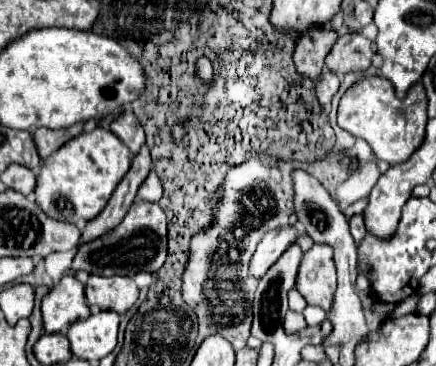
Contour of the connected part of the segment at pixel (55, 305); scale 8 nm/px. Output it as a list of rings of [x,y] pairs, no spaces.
[[[65,274],[41,304],[43,310],[43,322],[45,332],[65,332],[73,322],[89,318],[89,306],[85,300],[83,284],[71,276]]]

